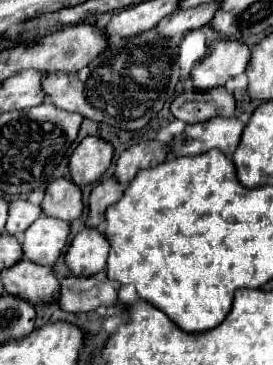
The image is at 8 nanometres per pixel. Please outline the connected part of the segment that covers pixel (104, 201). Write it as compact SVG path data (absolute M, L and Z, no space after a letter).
M113 177L95 185L89 195L89 217L85 225L99 227L105 221L105 209L113 205L117 199L121 199L121 195L123 195L123 187Z

